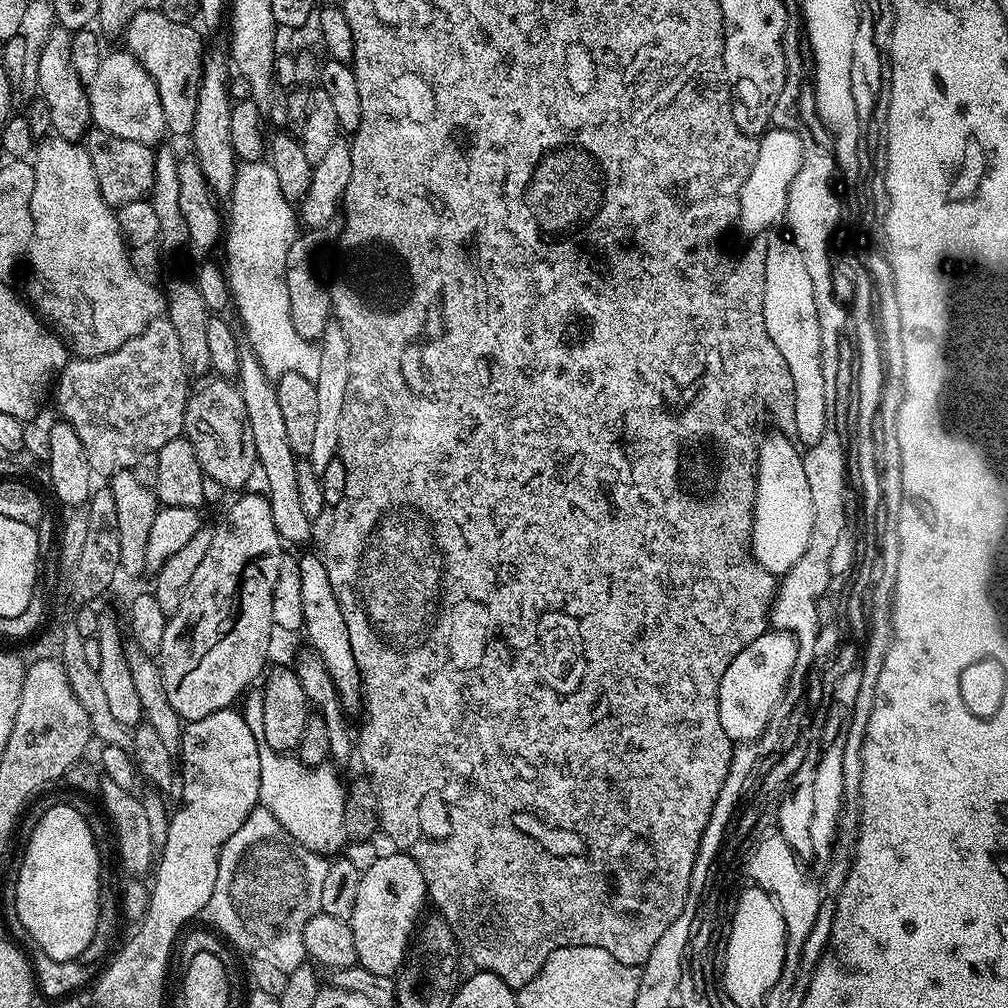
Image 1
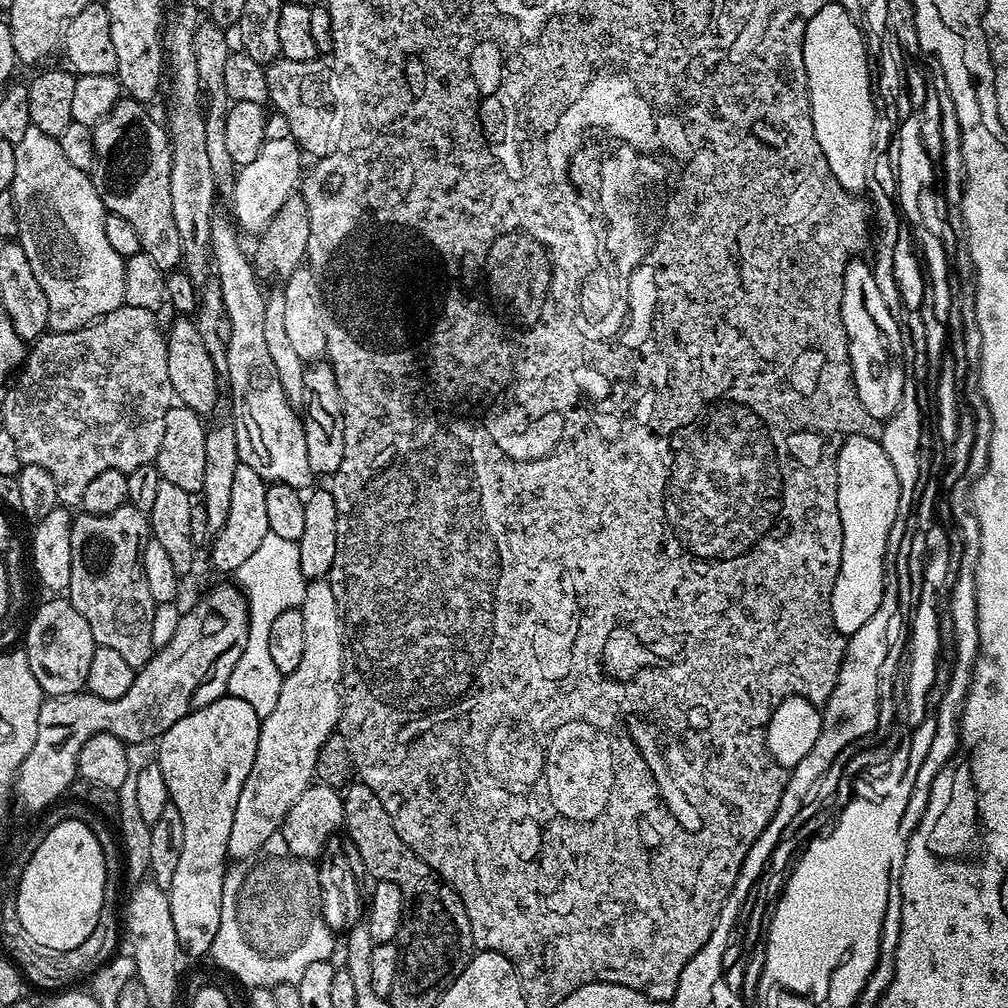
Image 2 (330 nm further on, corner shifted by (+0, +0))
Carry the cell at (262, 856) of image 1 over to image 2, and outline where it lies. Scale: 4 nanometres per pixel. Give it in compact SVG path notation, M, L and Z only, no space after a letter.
M289 854L263 856L252 862L257 864L247 865L248 873L241 880L235 880L232 874L225 875L218 934L210 953L211 959L216 959L218 967L237 976L242 983L248 984L249 989L273 989L278 984L299 984L302 974L306 974L306 966L333 959L332 951L336 948L337 940L323 917L317 865L311 859Z

